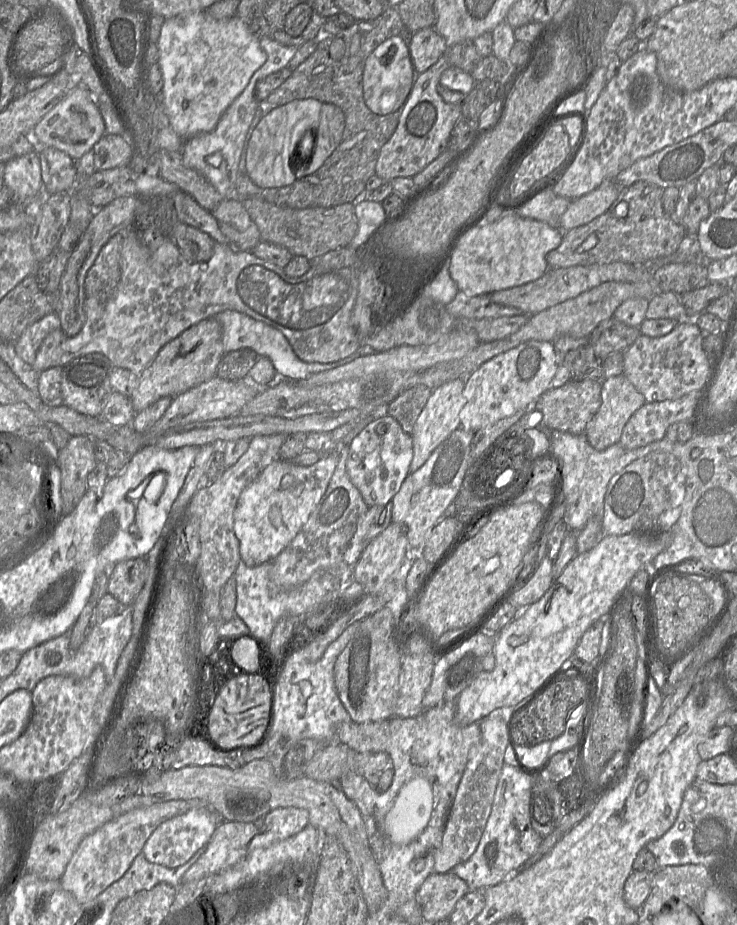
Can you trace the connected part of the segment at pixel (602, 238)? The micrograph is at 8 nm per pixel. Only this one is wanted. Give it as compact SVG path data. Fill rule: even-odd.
M647 181L622 187L617 200L604 214L563 233L561 244L547 255L549 268L611 262L653 264L674 254L686 230L681 221L675 220L664 210L663 190Z

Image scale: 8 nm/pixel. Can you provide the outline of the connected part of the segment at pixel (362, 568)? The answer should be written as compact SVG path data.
M391 522L364 549L357 564L354 566L354 580L362 585L366 594L377 593L391 580L394 573L401 567L405 558L407 541L401 525Z

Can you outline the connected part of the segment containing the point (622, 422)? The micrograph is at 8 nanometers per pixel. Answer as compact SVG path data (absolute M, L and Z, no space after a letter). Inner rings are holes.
M624 374L601 381L601 405L586 425L589 444L602 451L619 443L630 417L646 403Z

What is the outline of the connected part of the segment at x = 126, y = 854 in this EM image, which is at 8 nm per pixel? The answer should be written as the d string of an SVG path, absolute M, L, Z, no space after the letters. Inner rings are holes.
M172 800L131 810L107 822L80 843L59 879L62 888L70 892L82 906L92 903L127 872L149 837L163 822L192 808L209 807L201 800Z

